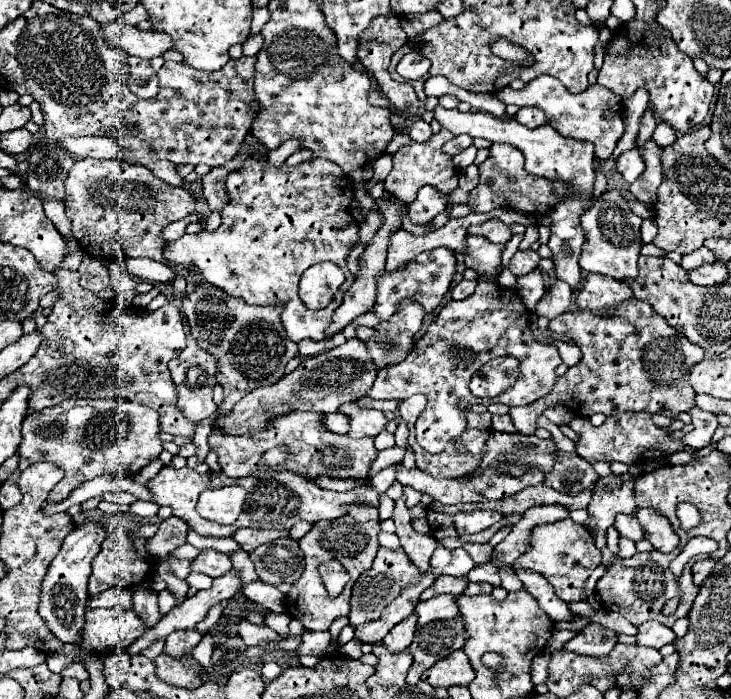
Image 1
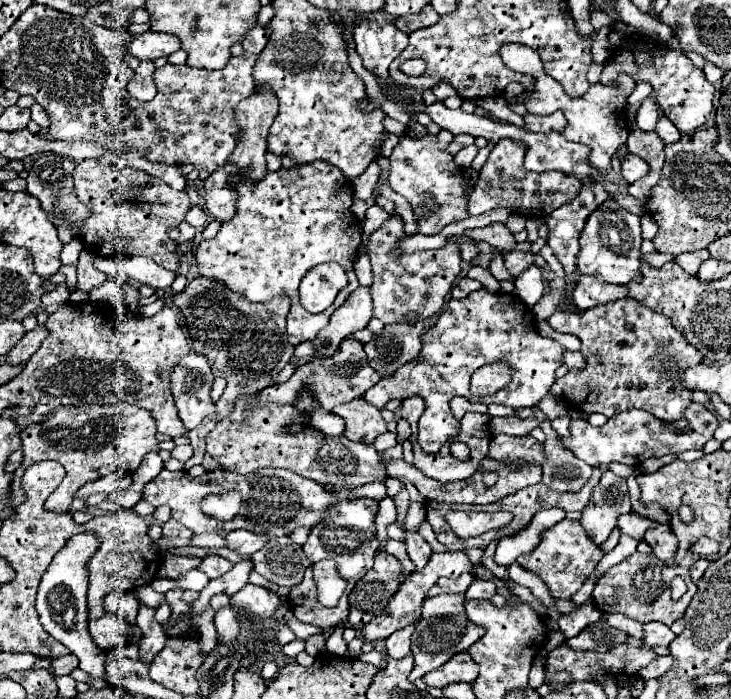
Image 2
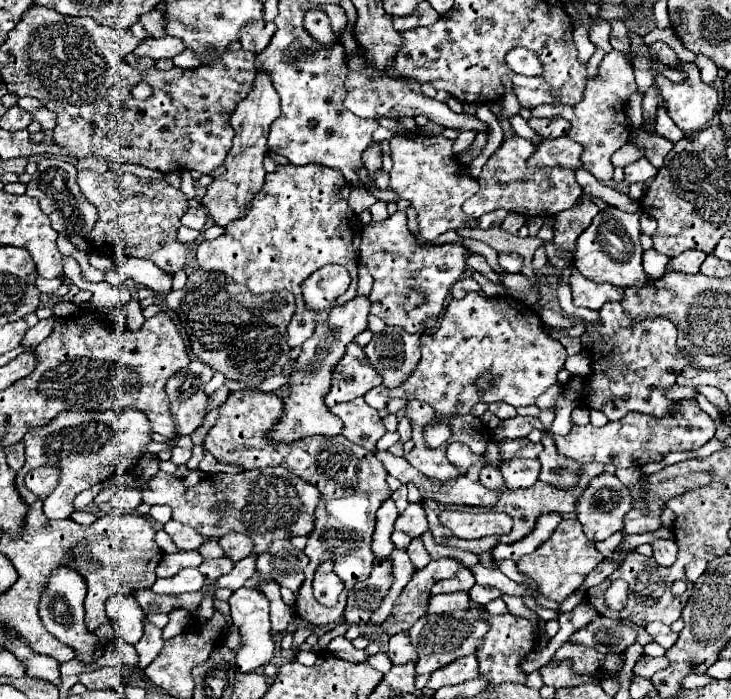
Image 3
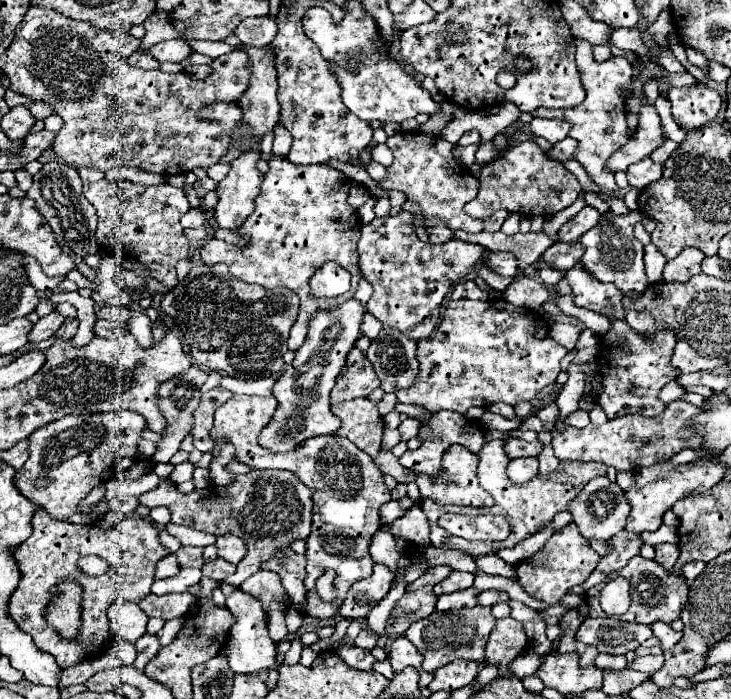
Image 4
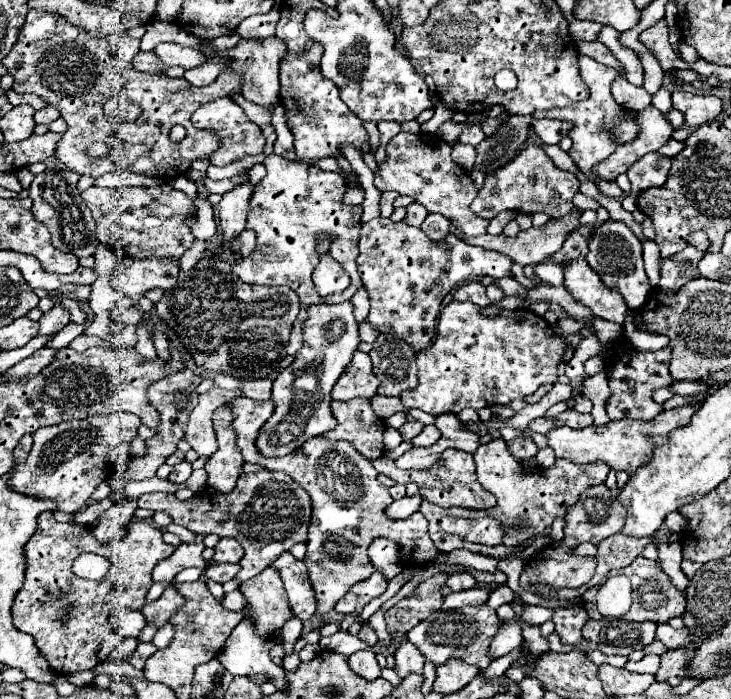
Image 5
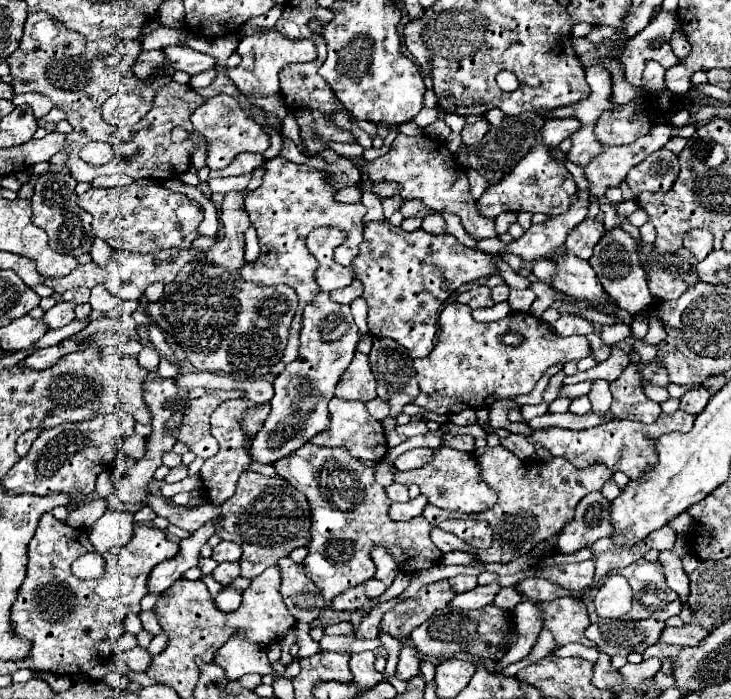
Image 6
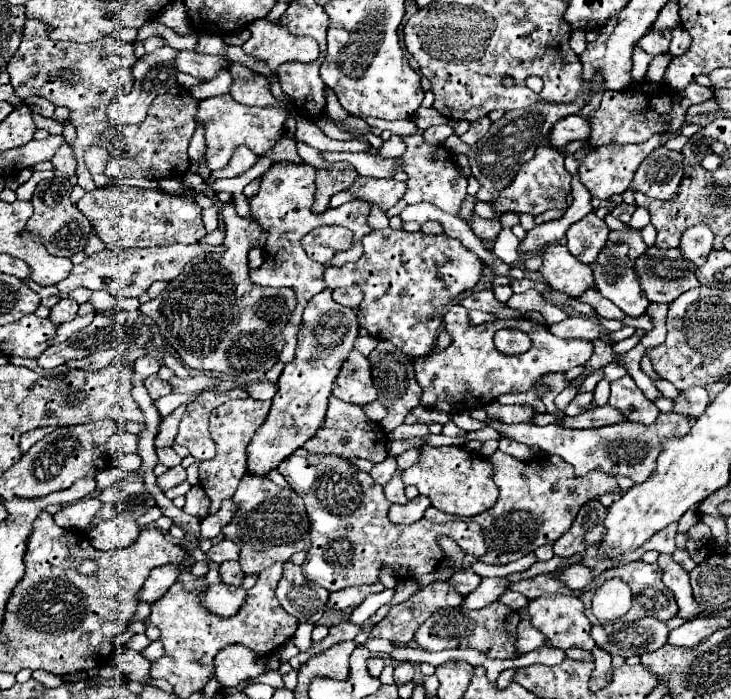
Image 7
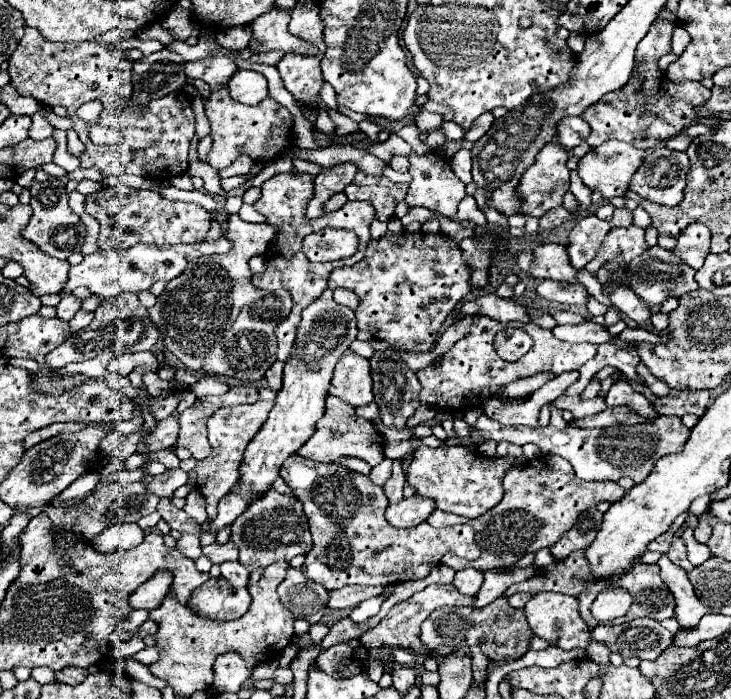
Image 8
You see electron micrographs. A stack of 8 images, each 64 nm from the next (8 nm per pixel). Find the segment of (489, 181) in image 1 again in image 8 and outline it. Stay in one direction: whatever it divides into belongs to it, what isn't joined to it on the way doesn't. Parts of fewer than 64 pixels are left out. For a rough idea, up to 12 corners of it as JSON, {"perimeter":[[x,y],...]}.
{"perimeter":[[556,142],[522,174],[520,214],[540,218],[562,206],[568,152]]}

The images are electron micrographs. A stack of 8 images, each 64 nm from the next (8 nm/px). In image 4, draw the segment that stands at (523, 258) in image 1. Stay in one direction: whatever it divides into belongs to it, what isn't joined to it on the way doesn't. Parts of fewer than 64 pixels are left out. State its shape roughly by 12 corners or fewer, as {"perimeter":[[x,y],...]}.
{"perimeter":[[412,214],[360,230],[368,310],[412,340],[476,262],[512,278],[518,260],[452,238],[420,240]]}

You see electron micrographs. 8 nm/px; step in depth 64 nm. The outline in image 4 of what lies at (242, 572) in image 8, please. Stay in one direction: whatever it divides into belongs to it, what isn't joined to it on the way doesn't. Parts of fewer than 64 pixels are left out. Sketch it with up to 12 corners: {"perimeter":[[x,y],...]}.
{"perimeter":[[222,558],[202,566],[202,574],[222,582],[236,566]]}

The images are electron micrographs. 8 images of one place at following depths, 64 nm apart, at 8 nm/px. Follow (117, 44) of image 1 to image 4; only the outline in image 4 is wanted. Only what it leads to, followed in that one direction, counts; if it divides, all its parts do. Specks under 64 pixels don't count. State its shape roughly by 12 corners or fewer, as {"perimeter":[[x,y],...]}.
{"perimeter":[[184,40],[158,42],[144,52],[158,62],[180,62],[192,52]]}

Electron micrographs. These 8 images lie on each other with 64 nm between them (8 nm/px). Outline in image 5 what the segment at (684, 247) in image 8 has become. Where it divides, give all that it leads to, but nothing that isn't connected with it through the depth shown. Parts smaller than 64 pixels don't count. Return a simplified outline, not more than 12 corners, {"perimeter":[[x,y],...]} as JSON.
{"perimeter":[[693,232],[687,238],[689,245],[706,253],[710,245],[705,232]]}

